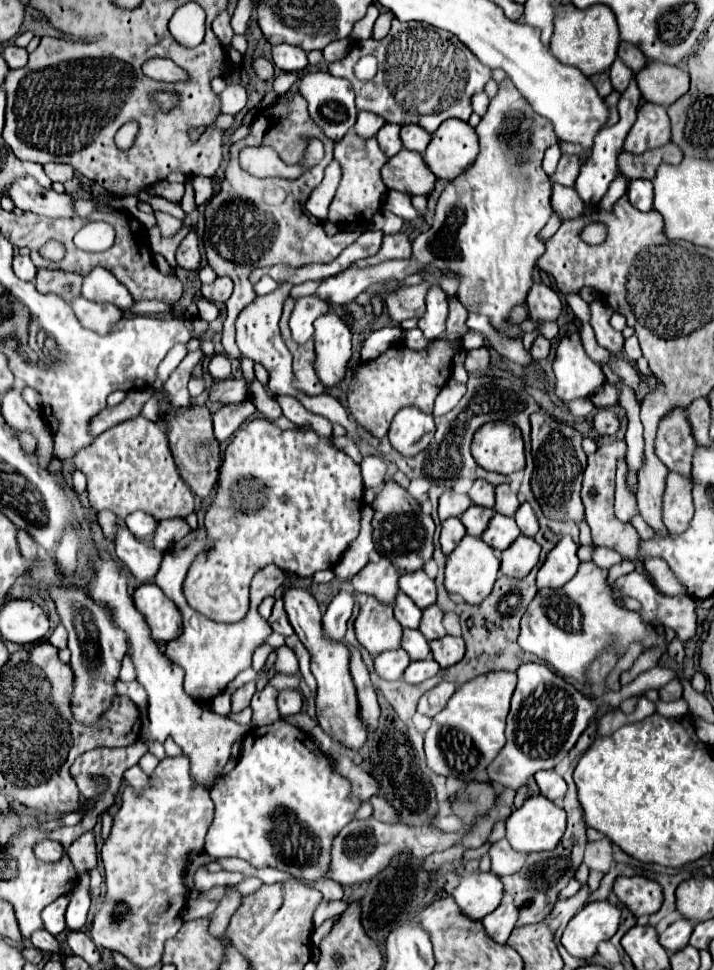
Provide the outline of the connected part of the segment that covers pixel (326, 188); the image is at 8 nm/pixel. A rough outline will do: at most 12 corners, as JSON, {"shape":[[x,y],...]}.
{"shape":[[333,159],[324,172],[322,183],[306,202],[308,212],[326,220],[341,176]]}

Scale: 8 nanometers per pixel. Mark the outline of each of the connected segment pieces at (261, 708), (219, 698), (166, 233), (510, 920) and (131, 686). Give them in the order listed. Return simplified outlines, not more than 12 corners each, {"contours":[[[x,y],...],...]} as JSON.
{"contours":[[[272,685],[252,697],[252,725],[278,721],[278,691]],[[220,693],[210,701],[210,711],[230,715],[230,695]],[[154,213],[162,237],[172,237],[182,229],[182,221],[166,213]],[[500,903],[482,919],[496,943],[506,943],[518,919],[514,903]],[[116,681],[118,695],[147,708],[147,693],[138,681]]]}

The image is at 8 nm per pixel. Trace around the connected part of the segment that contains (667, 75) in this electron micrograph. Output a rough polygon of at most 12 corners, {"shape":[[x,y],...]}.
{"shape":[[648,61],[636,75],[646,101],[668,107],[688,91],[682,67]]}

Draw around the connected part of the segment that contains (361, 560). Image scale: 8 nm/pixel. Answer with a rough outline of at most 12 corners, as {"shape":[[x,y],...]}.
{"shape":[[362,507],[362,529],[334,567],[334,579],[350,581],[366,563],[374,511]]}

